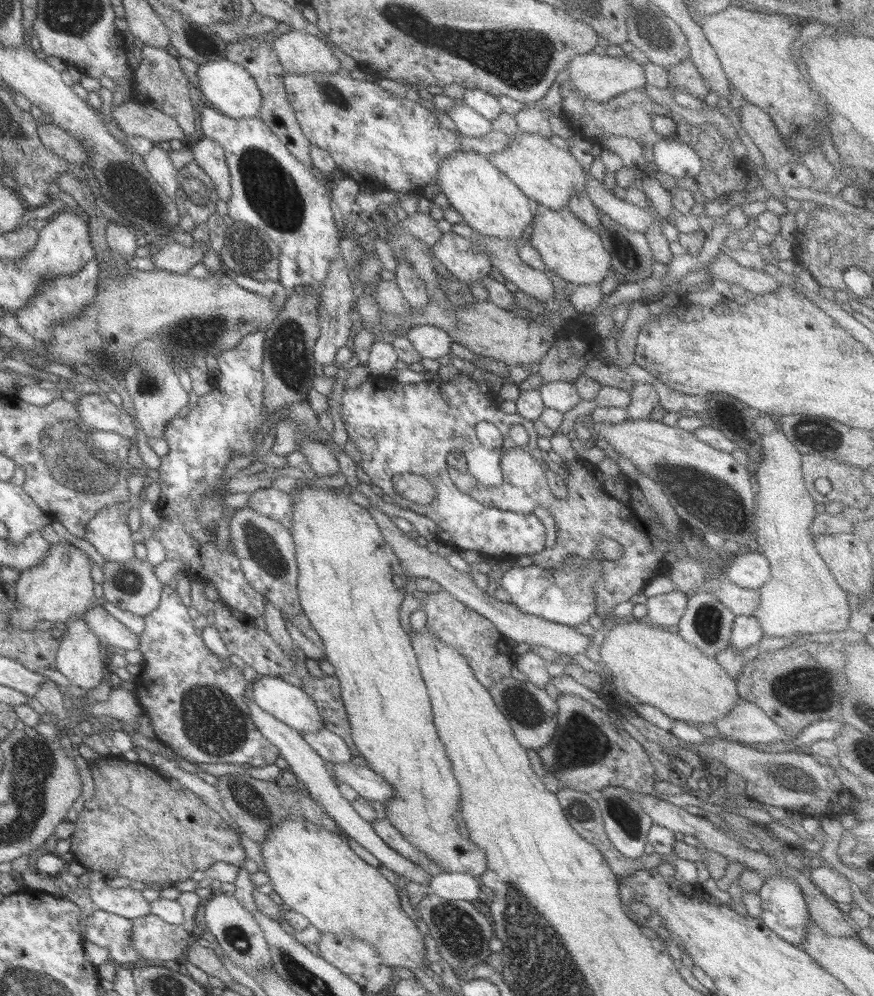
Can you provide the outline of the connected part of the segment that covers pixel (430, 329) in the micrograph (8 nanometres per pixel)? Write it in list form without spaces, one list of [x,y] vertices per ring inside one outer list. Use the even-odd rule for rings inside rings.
[[[417,325],[409,328],[405,335],[411,346],[423,358],[435,360],[445,354],[451,354],[449,346],[451,346],[452,338],[449,338],[449,335],[440,328],[431,325]]]

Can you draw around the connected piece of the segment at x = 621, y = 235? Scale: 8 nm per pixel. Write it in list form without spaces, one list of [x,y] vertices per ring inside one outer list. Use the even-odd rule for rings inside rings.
[[[598,212],[598,217],[600,228],[595,232],[597,232],[601,244],[609,253],[612,270],[622,274],[629,282],[637,282],[649,277],[654,258],[651,256],[645,237],[641,233],[629,232],[626,228],[613,222],[608,216],[602,214],[602,212]]]

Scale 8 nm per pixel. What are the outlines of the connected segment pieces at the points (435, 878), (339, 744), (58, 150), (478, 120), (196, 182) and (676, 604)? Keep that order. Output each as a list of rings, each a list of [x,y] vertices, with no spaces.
[[[439,873],[430,876],[428,892],[447,900],[470,900],[482,896],[478,877],[463,873]]]
[[[321,728],[317,732],[301,734],[304,741],[324,760],[334,764],[345,764],[351,760],[351,751],[347,748],[344,740]]]
[[[53,123],[39,124],[36,133],[41,144],[52,150],[57,157],[65,162],[77,166],[87,162],[88,156],[84,148],[72,136],[57,128]]]
[[[456,102],[449,109],[445,109],[443,112],[451,118],[453,124],[455,124],[454,131],[460,136],[466,136],[467,138],[479,138],[486,132],[492,130],[490,120],[479,116],[471,108]]]
[[[193,162],[177,171],[177,184],[179,191],[183,194],[183,198],[188,198],[197,206],[207,206],[208,202],[213,204],[218,199],[210,179]]]
[[[679,591],[647,597],[644,620],[653,626],[674,630],[684,613],[686,600],[687,596]]]

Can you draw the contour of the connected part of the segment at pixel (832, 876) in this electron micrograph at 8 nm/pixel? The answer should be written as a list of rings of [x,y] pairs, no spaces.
[[[821,865],[817,868],[810,868],[803,871],[809,880],[834,903],[843,902],[843,904],[849,904],[853,900],[851,895],[851,888],[847,883],[847,879],[837,873],[835,869],[831,867],[824,867]]]

